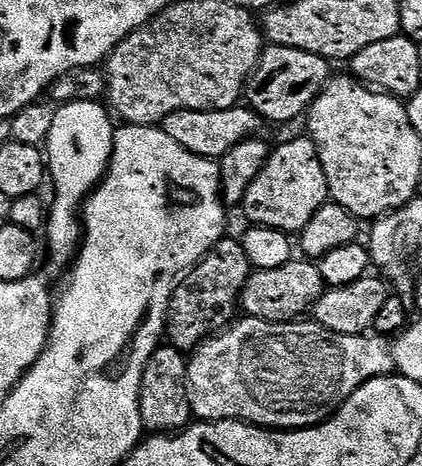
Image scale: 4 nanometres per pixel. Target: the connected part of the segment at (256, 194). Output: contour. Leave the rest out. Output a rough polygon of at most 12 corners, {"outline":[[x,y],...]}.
{"outline":[[310,136],[275,146],[241,210],[301,232],[329,201]]}

